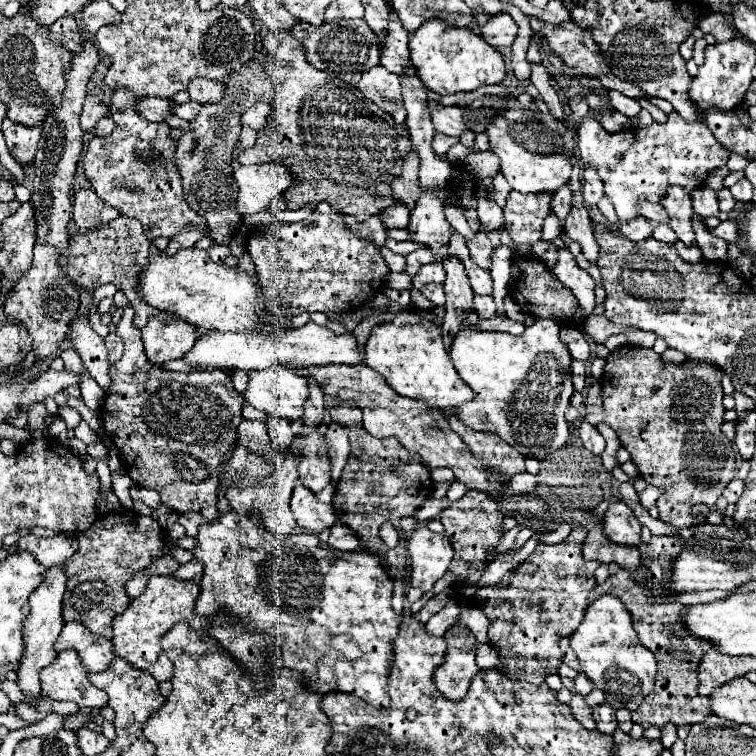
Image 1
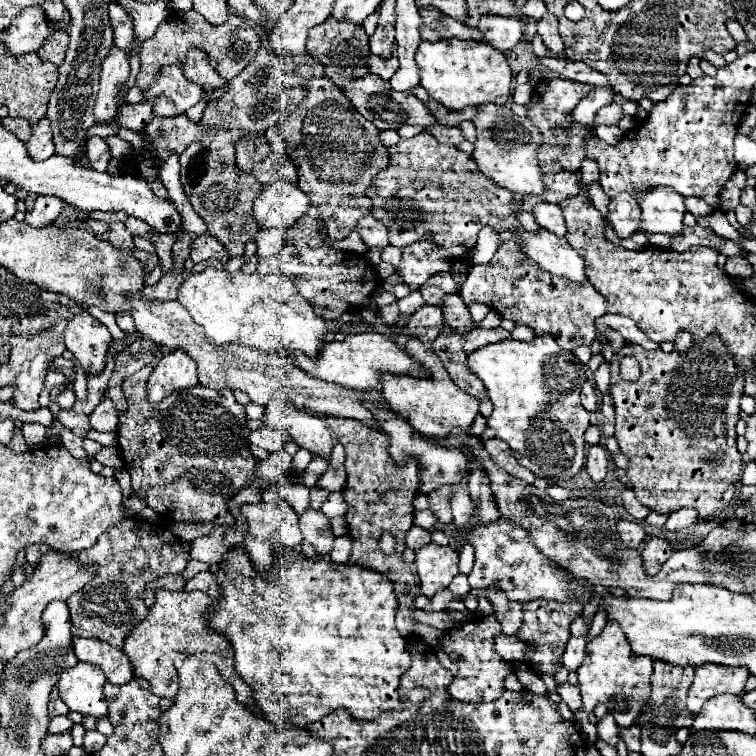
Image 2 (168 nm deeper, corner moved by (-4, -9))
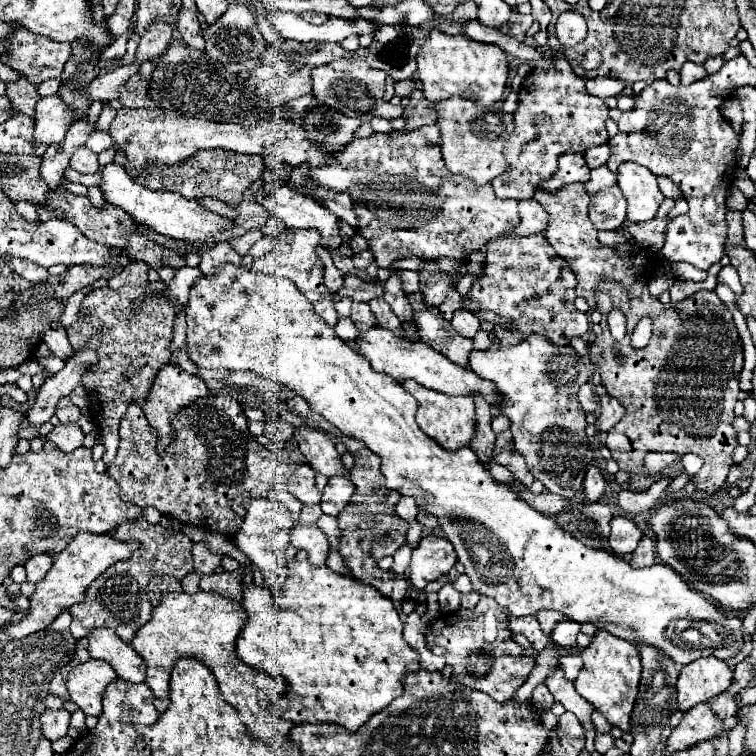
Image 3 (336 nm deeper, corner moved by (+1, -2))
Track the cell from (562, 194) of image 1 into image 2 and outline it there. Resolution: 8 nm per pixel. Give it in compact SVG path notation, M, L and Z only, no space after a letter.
M538 203L532 211L536 223L552 233L556 233L558 237L562 237L566 233L566 223L562 217L562 209L554 203Z

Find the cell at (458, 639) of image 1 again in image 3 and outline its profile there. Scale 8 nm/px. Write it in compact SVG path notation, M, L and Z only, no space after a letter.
M481 596L473 610L461 608L453 614L441 614L441 618L430 624L425 640L433 654L444 656L446 664L453 666L453 682L487 692L493 700L501 702L513 698L515 690L525 682L535 666L533 654L511 638L511 632L507 630L507 614L503 608L487 596Z

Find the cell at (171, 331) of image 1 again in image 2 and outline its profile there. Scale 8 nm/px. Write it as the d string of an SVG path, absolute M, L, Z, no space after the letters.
M174 349L172 353L158 359L150 379L148 379L148 395L150 403L160 403L160 399L172 395L174 391L196 387L196 363L184 355L184 351Z

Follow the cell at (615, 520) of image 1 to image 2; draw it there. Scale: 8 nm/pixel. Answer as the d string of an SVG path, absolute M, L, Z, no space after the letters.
M620 519L618 521L618 533L620 533L620 539L624 541L626 547L630 549L638 549L638 545L644 541L646 537L646 531L640 523L636 521L628 521L628 519Z

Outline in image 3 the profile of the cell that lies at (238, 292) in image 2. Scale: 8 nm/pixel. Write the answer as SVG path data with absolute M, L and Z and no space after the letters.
M225 264L221 268L217 268L215 274L211 276L201 276L193 286L191 286L191 294L189 294L189 300L185 304L185 312L187 312L187 352L189 352L189 358L193 360L193 364L201 366L201 368L227 368L227 370L251 370L267 380L273 380L277 384L283 384L291 390L295 390L299 396L303 396L309 406L321 414L323 418L327 418L335 428L339 428L343 434L347 436L353 436L353 438L359 438L365 442L365 446L369 450L373 450L377 456L381 456L381 472L385 474L385 484L387 488L391 490L397 490L401 492L403 496L413 496L417 500L417 506L419 510L423 508L425 512L433 514L439 518L439 526L441 530L445 532L445 538L453 544L455 552L457 552L457 558L459 562L465 566L465 572L467 576L471 578L471 584L473 584L473 590L479 592L479 594L485 594L489 598L495 598L495 602L503 608L507 608L513 616L533 616L537 614L539 610L543 608L551 608L551 610L559 610L563 612L569 620L575 620L575 622L591 622L595 624L599 630L607 630L611 632L613 636L621 638L621 640L627 640L631 644L647 644L647 646L653 646L657 648L659 652L667 654L677 666L685 666L689 664L691 660L697 660L699 656L715 656L719 660L729 660L733 656L739 654L739 650L743 648L743 644L749 640L749 636L743 634L743 616L739 612L725 612L721 606L717 606L715 602L707 600L703 592L691 588L691 584L687 584L681 574L677 574L673 568L669 568L667 564L653 564L649 568L639 568L639 570L633 570L623 558L619 556L611 556L609 552L603 552L603 550L595 550L595 548L587 548L585 544L581 544L573 534L565 532L563 528L559 528L551 518L543 516L541 512L533 510L531 506L527 506L523 500L519 500L509 488L505 488L503 484L497 484L493 480L493 476L489 474L489 470L485 470L479 462L479 458L473 454L473 450L469 446L463 446L459 450L447 450L447 448L441 448L441 444L437 444L435 440L431 440L415 422L415 400L411 398L411 394L407 394L401 384L397 384L395 380L391 380L389 376L381 376L379 372L375 372L371 368L371 364L361 356L357 354L355 350L351 350L341 338L333 336L333 328L323 322L315 310L313 310L313 304L305 298L305 294L289 280L289 278L279 278L279 276L271 276L271 274L261 274L261 272L253 272L253 270L247 270L243 266L233 266L233 264Z

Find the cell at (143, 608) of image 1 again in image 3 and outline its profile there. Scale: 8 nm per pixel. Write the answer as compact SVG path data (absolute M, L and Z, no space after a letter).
M203 590L195 594L165 592L159 606L155 606L153 612L155 614L151 614L151 620L143 628L139 628L139 632L131 640L131 648L145 660L147 666L145 682L149 684L153 694L157 698L167 698L173 664L181 656L193 656L211 668L219 682L223 700L239 710L247 730L253 736L269 742L269 750L277 750L279 746L283 746L293 724L291 722L285 724L275 714L271 714L269 708L281 694L289 692L289 688L283 678L267 676L267 672L259 672L237 660L235 640L245 624L245 612L231 598L223 598L217 596L215 592Z

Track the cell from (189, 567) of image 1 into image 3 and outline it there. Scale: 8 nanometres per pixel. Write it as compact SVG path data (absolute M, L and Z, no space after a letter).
M221 572L221 574L203 574L199 582L201 590L207 592L217 592L219 596L231 598L231 600L241 600L241 572Z

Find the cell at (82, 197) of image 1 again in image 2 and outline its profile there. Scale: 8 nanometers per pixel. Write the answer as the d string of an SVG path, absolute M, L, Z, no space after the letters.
M108 223L108 227L110 227L110 231L108 231L106 235L108 235L108 241L110 241L114 247L128 249L128 251L134 249L134 239L132 239L132 235L126 231L124 223Z

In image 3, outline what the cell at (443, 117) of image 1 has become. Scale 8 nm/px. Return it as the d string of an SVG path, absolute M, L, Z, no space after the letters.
M337 60L331 64L323 64L313 70L313 96L319 102L329 104L335 110L341 110L343 114L359 120L371 120L373 116L381 116L387 120L403 116L403 106L393 106L389 100L385 100L385 88L387 88L387 74L383 70L369 68L369 64L363 62L347 62Z

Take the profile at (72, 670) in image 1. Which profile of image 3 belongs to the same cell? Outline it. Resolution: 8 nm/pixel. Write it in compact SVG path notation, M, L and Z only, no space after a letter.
M87 660L75 666L67 676L67 690L69 698L87 714L99 716L101 714L101 694L109 682L117 676L113 668L103 660Z

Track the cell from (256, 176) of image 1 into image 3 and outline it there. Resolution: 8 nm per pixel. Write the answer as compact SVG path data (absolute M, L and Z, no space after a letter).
M264 184L256 193L255 200L263 208L267 208L273 216L283 220L287 228L317 228L321 232L321 246L325 248L339 248L341 236L339 236L339 226L337 226L337 216L327 210L323 204L319 204L313 198L307 198L299 192L295 192L289 186L275 186L274 184Z

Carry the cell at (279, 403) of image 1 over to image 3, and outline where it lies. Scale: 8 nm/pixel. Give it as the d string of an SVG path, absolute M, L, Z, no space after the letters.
M297 426L293 436L297 440L299 450L303 452L303 456L307 458L307 462L313 470L317 470L319 474L323 474L327 478L345 474L341 456L337 454L333 440L325 432L315 430L311 426Z

